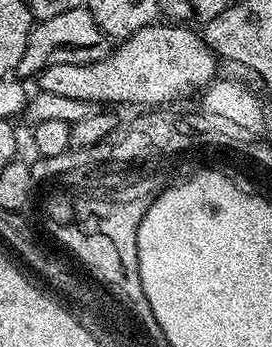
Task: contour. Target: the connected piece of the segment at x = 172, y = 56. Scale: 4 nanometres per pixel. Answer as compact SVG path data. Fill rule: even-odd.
M180 23L147 25L134 35L123 38L120 45L94 63L54 63L40 70L39 92L50 95L66 95L66 99L95 101L101 106L108 103L133 101L140 107L168 107L179 97L188 97L217 80L218 58L205 43L203 36Z

